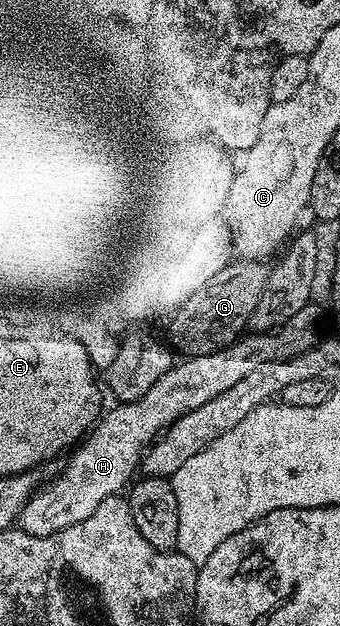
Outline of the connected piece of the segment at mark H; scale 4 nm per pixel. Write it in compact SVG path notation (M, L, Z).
M309 302L303 306L298 314L277 331L243 334L234 343L229 344L227 348L222 348L219 352L179 359L174 367L168 370L168 374L164 374L164 378L160 378L156 382L156 386L152 386L152 390L148 390L148 394L144 394L144 398L140 398L138 403L115 403L114 409L110 413L107 411L95 423L85 439L73 451L74 457L67 462L66 469L51 484L43 483L38 491L30 497L29 502L23 506L22 513L18 516L18 524L22 531L33 536L47 536L56 534L68 526L76 526L76 522L84 522L84 518L88 518L92 514L92 510L96 510L96 506L100 506L100 502L104 502L104 498L121 493L131 483L132 477L135 475L135 473L133 474L134 468L136 472L147 445L174 421L180 419L185 412L196 410L196 406L204 406L204 402L212 402L212 398L216 398L216 394L224 394L224 390L236 386L236 382L240 382L240 378L246 377L251 370L257 370L260 366L264 366L266 362L286 360L318 343L320 333L318 333L318 308L315 304Z

